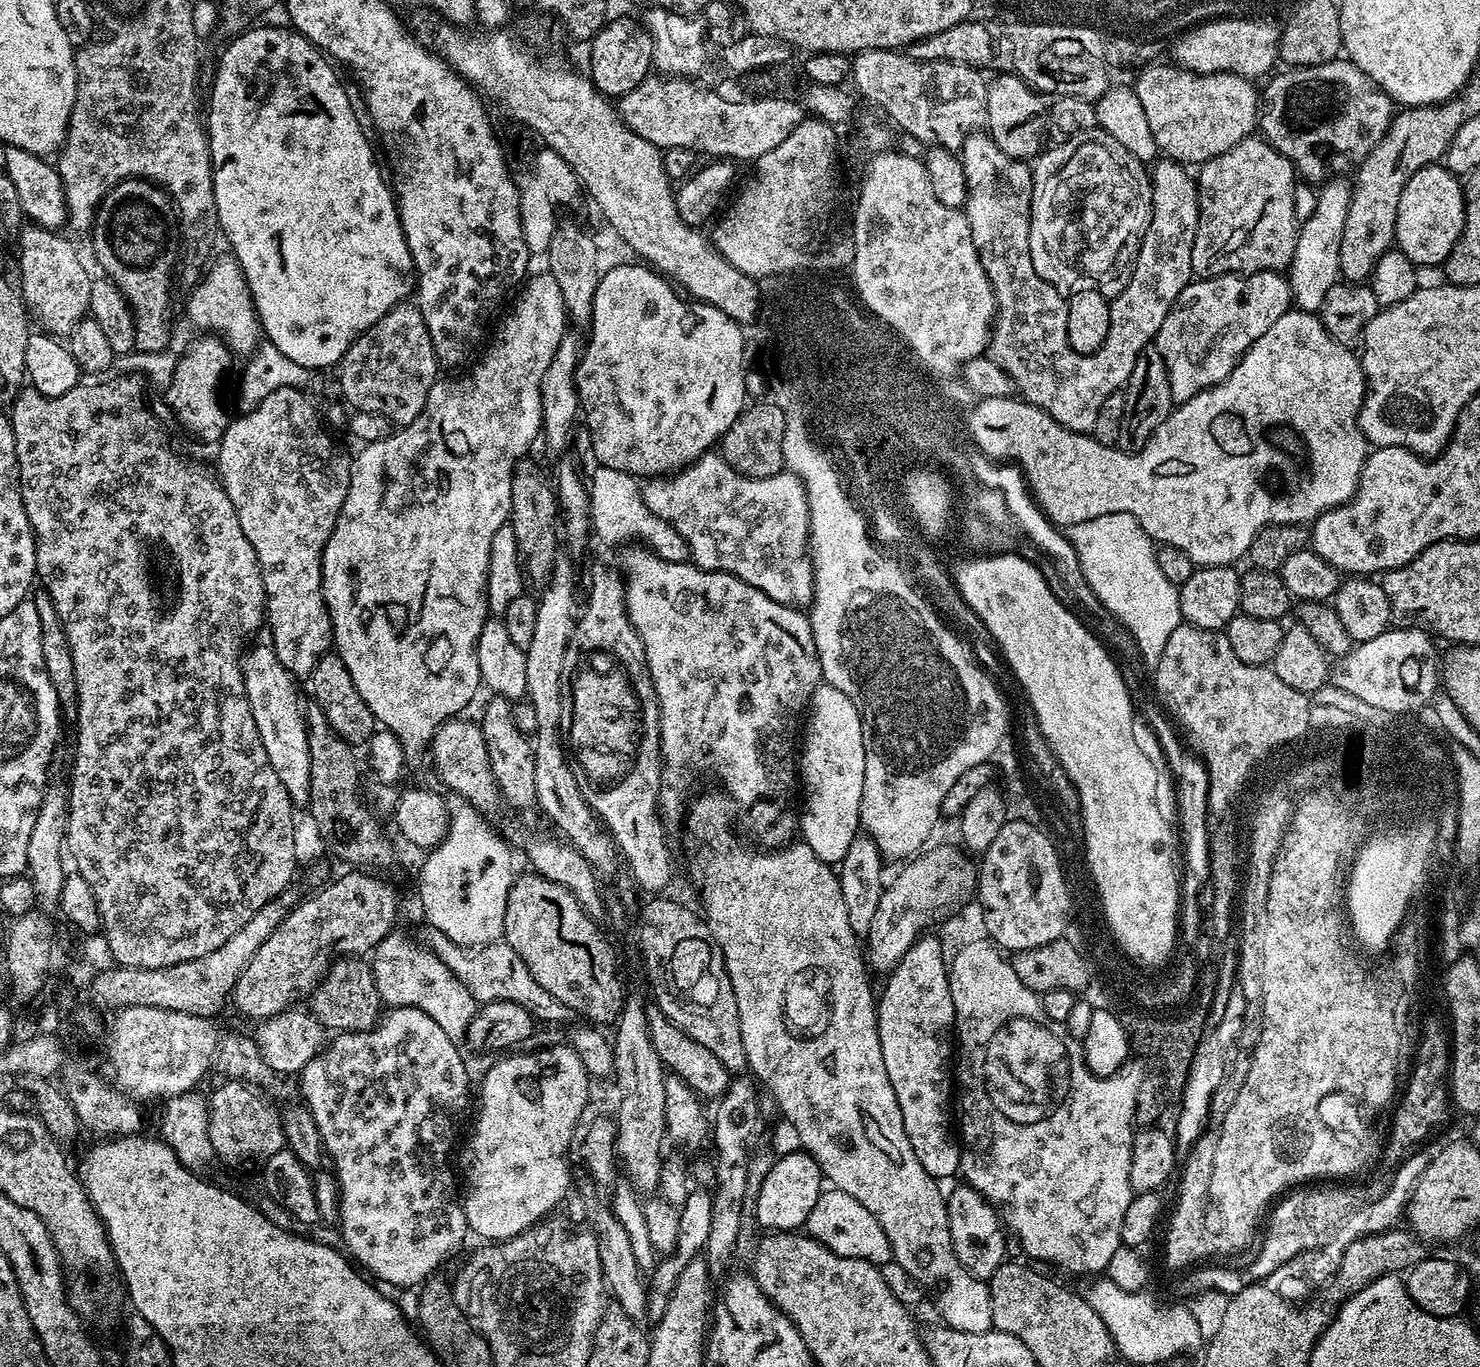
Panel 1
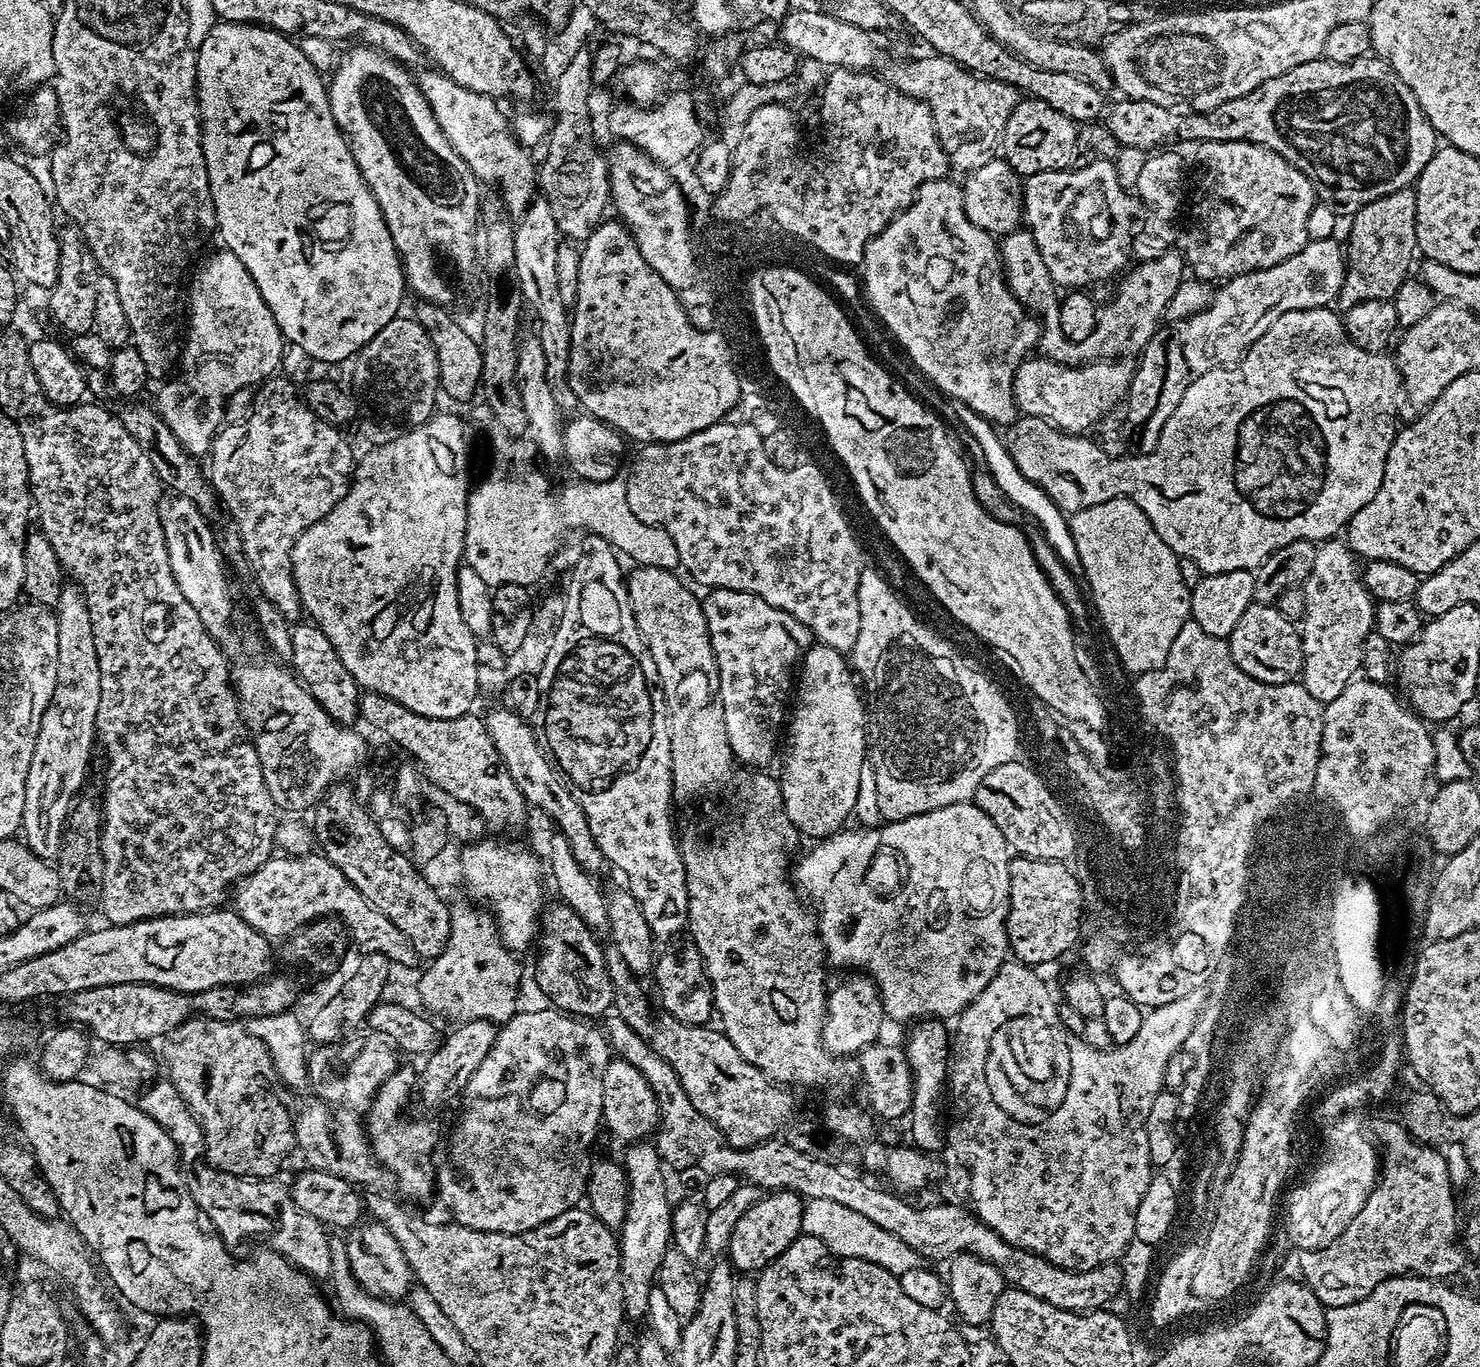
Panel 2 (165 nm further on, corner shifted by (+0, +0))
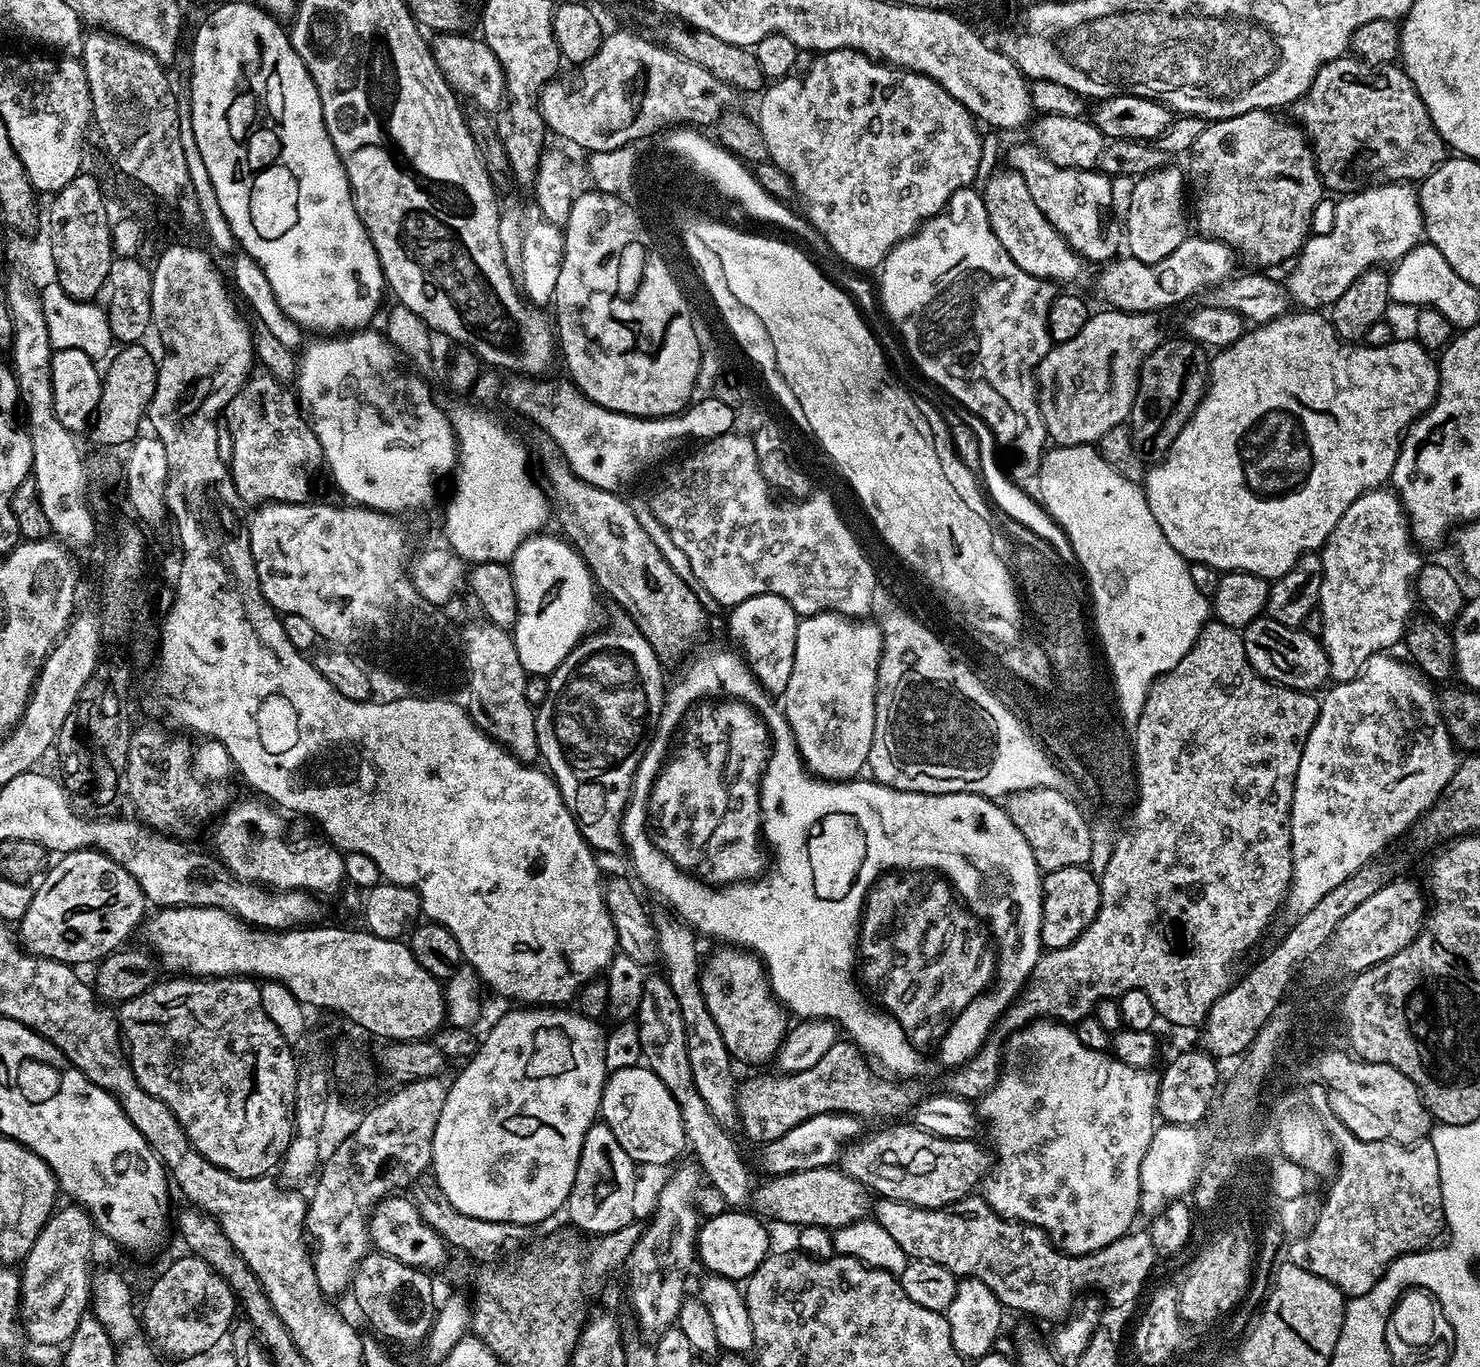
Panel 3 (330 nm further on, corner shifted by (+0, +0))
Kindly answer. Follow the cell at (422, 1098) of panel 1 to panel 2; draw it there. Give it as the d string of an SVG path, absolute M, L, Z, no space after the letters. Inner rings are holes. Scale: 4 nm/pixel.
M404 1066L397 1067L394 1074L390 1074L390 1078L386 1078L386 1082L382 1082L382 1086L378 1090L378 1094L372 1103L366 1109L366 1133L368 1141L371 1144L372 1155L383 1165L384 1170L392 1174L395 1187L401 1188L406 1195L412 1200L428 1200L434 1196L436 1188L436 1170L437 1161L432 1161L432 1155L436 1152L436 1143L439 1142L440 1136L436 1133L436 1128L428 1120L407 1120L404 1117L404 1107L408 1104L408 1099L414 1096L414 1089L418 1084L417 1073L411 1072Z

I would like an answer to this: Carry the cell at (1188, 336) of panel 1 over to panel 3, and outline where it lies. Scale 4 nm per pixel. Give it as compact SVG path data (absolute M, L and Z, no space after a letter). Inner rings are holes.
M1376 182L1373 188L1349 192L1343 198L1336 200L1334 214L1334 230L1321 236L1309 235L1304 241L1291 265L1292 273L1286 279L1288 295L1296 300L1301 309L1327 309L1340 295L1347 290L1350 282L1358 278L1367 268L1377 266L1392 266L1400 261L1416 244L1421 243L1424 236L1424 219L1420 213L1420 198L1417 189L1408 182Z

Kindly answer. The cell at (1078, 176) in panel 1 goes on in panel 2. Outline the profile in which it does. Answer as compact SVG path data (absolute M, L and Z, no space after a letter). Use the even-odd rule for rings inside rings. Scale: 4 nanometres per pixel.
M1096 158L1085 168L1076 167L1069 166L1060 172L1039 172L1023 181L1023 219L1027 231L1032 233L1034 242L1038 242L1038 250L1042 250L1042 262L1046 262L1050 278L1064 290L1084 290L1089 287L1087 284L1100 284L1129 263L1128 251L1132 248L1132 227L1136 224L1136 206L1138 208L1137 197L1121 184L1111 159Z

